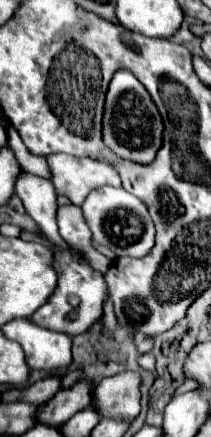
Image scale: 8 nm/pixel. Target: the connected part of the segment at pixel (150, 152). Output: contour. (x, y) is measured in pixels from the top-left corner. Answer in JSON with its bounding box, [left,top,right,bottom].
[103,70,163,164]

